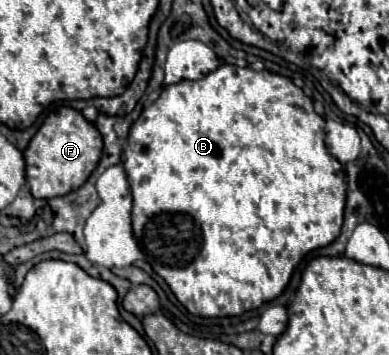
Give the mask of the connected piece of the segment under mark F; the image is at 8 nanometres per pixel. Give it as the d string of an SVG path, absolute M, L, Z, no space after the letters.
M60 107L54 113L50 113L46 117L46 121L42 123L42 127L38 129L38 133L32 137L30 145L24 151L24 159L26 159L26 183L30 187L30 193L36 199L52 199L52 197L60 197L66 195L70 191L76 191L78 187L82 187L86 183L86 179L90 177L90 173L96 169L98 161L102 155L102 137L98 133L98 129L94 127L94 123L86 121L84 115L72 107Z

